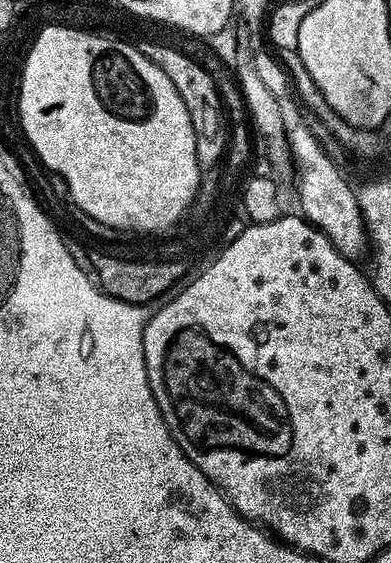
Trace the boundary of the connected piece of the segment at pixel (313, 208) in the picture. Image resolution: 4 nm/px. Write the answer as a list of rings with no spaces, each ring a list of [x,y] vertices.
[[[290,122],[288,126],[290,156],[293,169],[298,176],[298,202],[302,205],[301,213],[307,222],[323,230],[332,240],[334,247],[347,258],[357,259],[357,254],[367,249],[366,221],[362,219],[362,209],[358,206],[355,187],[346,183],[338,166],[322,151],[318,138],[302,122]]]

